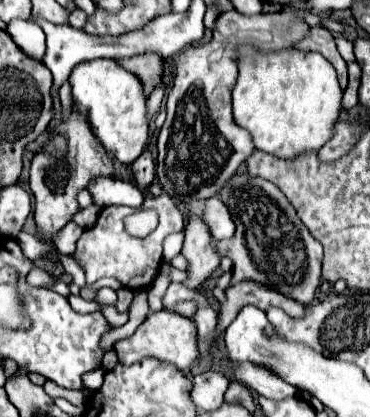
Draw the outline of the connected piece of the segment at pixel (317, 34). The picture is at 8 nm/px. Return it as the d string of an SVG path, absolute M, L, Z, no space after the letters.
M316 26L310 30L310 34L302 40L302 42L296 42L294 48L298 50L310 50L310 52L318 52L322 54L332 66L334 70L338 72L338 80L340 80L340 88L344 90L346 88L346 82L348 82L348 70L346 70L346 62L342 60L342 56L338 54L336 50L336 44L334 44L334 36L330 30L322 28L322 26Z

